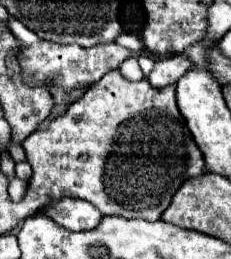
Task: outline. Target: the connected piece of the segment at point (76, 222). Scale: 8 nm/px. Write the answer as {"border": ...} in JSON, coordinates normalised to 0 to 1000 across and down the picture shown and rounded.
{"border":[[[303,761],[234,784],[190,822],[303,892],[398,892],[442,838],[442,822],[398,784]]]}

